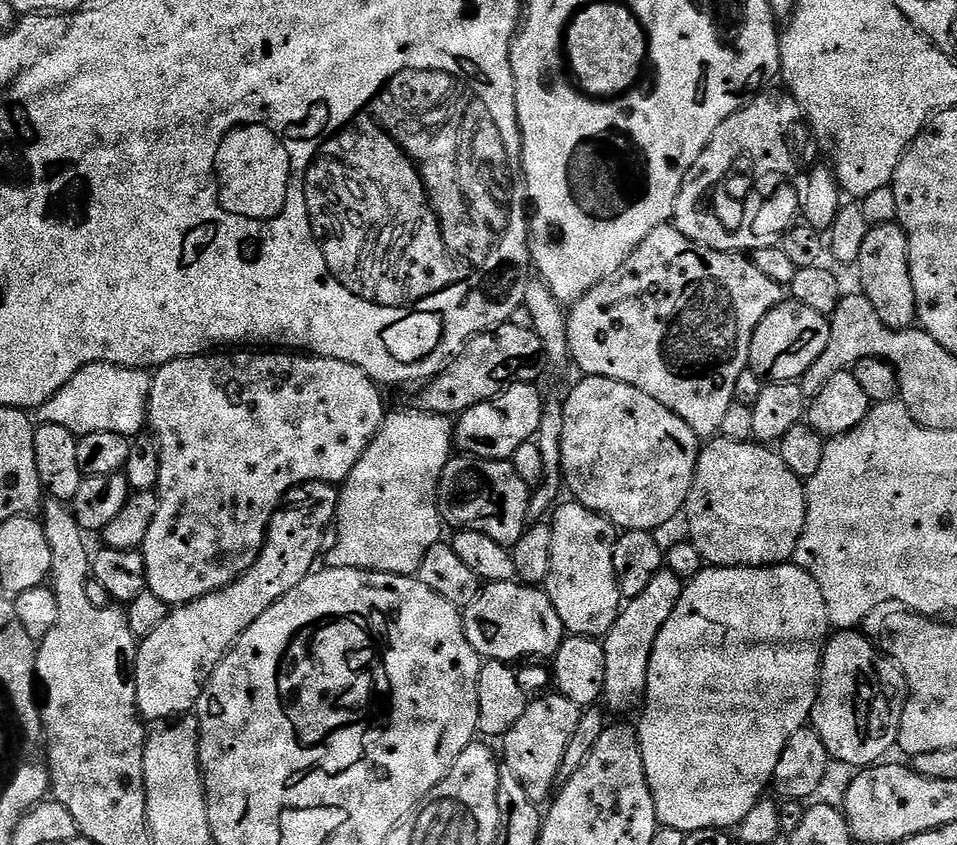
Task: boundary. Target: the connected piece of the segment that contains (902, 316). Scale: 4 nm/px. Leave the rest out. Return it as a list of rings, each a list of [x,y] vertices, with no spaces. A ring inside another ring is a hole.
[[[899,223],[878,224],[869,227],[861,252],[854,263],[860,268],[859,291],[874,306],[874,314],[895,332],[911,328],[917,323],[914,282],[910,282],[908,236]]]

